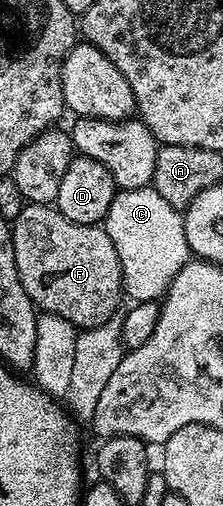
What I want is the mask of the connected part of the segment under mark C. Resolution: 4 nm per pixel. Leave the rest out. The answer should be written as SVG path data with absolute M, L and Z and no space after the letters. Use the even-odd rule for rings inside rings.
M154 187L117 191L114 202L102 222L122 266L122 289L133 301L159 301L174 282L178 270L190 259L186 242L186 226L181 209L170 206Z

